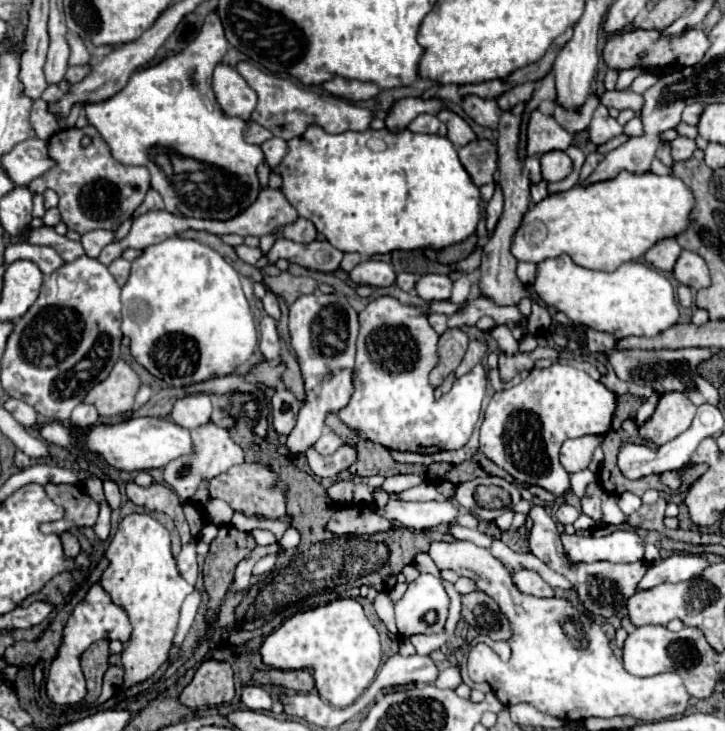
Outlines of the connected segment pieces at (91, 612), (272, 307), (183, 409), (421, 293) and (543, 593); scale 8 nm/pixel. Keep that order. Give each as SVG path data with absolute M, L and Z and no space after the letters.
M100 585L90 587L90 591L86 593L86 597L76 605L74 613L70 615L64 633L62 633L62 643L58 647L58 655L54 657L52 665L50 665L50 673L48 673L48 681L46 681L46 693L48 699L56 705L76 705L86 697L86 685L84 685L84 675L82 673L80 658L82 653L100 639L118 639L122 643L126 643L130 639L130 621L128 615L116 607L108 593L104 593L104 589L100 589Z
M266 293L266 297L262 299L262 307L264 307L264 311L270 315L270 317L280 317L280 307L278 307L278 301L276 301L276 295L274 293Z
M204 393L178 399L170 413L172 421L184 429L196 429L200 425L210 423L210 415L212 415L212 401Z
M424 275L416 283L416 293L424 301L444 301L450 297L452 279L446 275Z
M518 569L514 571L514 581L516 581L516 587L522 591L522 593L532 593L536 597L554 597L554 587L550 587L538 571L532 571L532 569Z

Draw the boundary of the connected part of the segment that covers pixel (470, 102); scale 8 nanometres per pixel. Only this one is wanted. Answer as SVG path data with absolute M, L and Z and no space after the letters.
M466 95L462 99L462 109L464 113L474 119L478 125L496 129L498 125L498 115L500 115L500 107L496 105L494 99L482 99L478 95Z

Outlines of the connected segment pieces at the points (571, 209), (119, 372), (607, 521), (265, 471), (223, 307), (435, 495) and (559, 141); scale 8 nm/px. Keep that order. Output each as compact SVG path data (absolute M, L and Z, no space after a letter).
M620 173L608 181L596 181L588 185L574 185L568 191L554 193L544 197L540 203L530 205L524 213L520 227L516 229L512 241L512 255L518 261L540 263L550 257L558 257L562 253L570 255L572 261L586 269L598 271L614 271L626 261L640 259L656 241L664 237L676 237L688 227L688 213L694 205L692 191L672 175L654 175L654 173Z
M120 359L114 365L112 373L100 385L96 385L96 389L92 389L92 393L88 393L84 401L96 405L102 417L120 415L134 409L134 397L140 385L142 381L136 371Z
M604 493L602 497L602 523L604 525L624 525L626 523L626 515L620 511L616 501L610 499L608 493Z
M242 463L232 467L228 473L222 473L212 481L210 495L226 501L234 511L244 515L258 515L266 519L282 519L286 517L286 489L280 485L280 477L274 469L260 463Z
M182 237L150 245L132 261L130 279L122 287L122 333L130 337L132 357L154 377L174 387L230 375L250 359L258 345L256 323L242 293L238 271L212 247Z
M422 483L422 485L418 485L418 487L406 489L406 491L402 491L402 493L392 493L390 499L394 499L394 501L432 501L432 499L444 501L444 499L448 499L448 497L440 495L432 483Z
M532 111L530 113L528 145L526 145L528 155L544 155L548 151L566 149L570 143L572 143L572 135L566 133L554 121L554 117L542 115L540 111Z

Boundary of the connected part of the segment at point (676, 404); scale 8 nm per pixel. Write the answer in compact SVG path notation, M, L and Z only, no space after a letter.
M664 393L656 405L656 411L652 413L652 417L640 427L640 435L642 437L648 437L654 445L662 445L662 443L668 443L672 441L674 437L678 437L680 433L684 433L690 425L692 425L692 419L694 419L694 405L688 397L684 397L684 393Z

